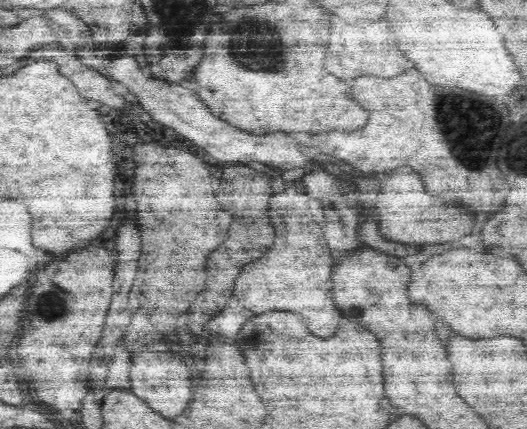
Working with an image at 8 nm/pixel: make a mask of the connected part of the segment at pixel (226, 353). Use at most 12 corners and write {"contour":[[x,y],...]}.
{"contour":[[234,340],[206,348],[206,378],[250,378]]}

